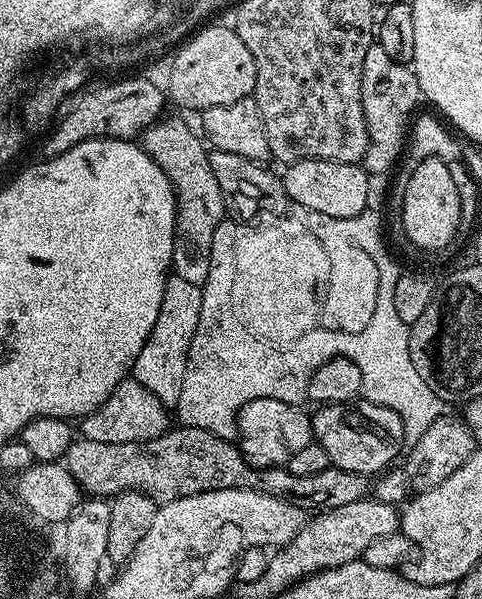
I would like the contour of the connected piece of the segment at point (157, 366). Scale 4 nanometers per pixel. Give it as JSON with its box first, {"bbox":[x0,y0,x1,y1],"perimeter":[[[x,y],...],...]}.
{"bbox":[131,277,203,408],"perimeter":[[[169,277],[162,296],[162,308],[158,308],[158,320],[154,320],[154,328],[150,328],[150,336],[146,344],[142,344],[142,352],[138,352],[132,365],[131,377],[142,384],[142,388],[154,392],[154,396],[169,408],[175,407],[182,392],[182,376],[186,376],[190,340],[194,340],[194,332],[198,332],[203,295],[203,289],[190,284],[190,280]]]}

